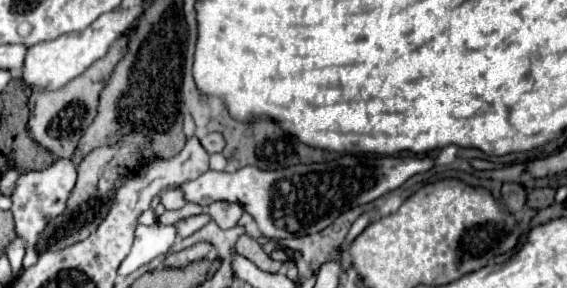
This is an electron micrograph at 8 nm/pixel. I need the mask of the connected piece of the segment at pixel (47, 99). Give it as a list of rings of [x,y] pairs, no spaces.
[[[122,35],[120,39],[116,39],[112,43],[106,57],[92,63],[80,77],[76,77],[68,85],[64,85],[64,89],[56,89],[52,93],[36,93],[36,91],[32,93],[32,97],[30,97],[32,111],[30,111],[28,129],[30,129],[30,135],[34,137],[34,141],[38,141],[42,147],[50,149],[56,157],[72,157],[74,155],[80,137],[96,119],[100,89],[104,89],[104,85],[108,83],[108,77],[112,75],[112,69],[124,55],[126,45],[128,45],[128,37]]]

